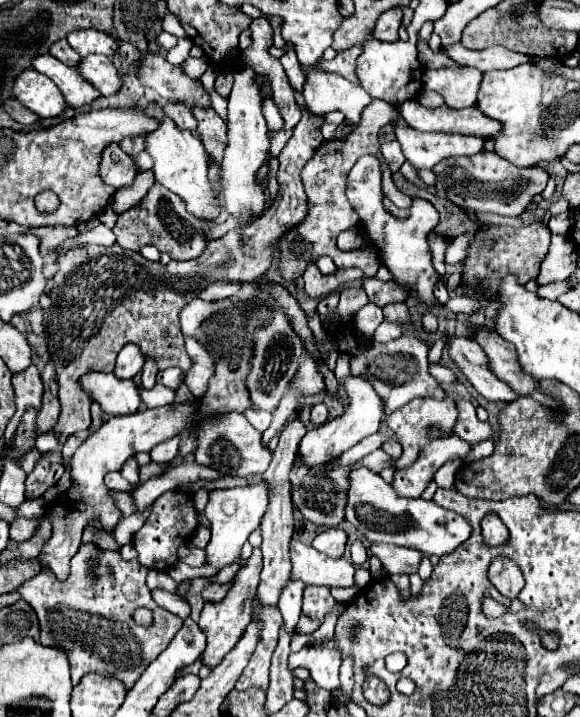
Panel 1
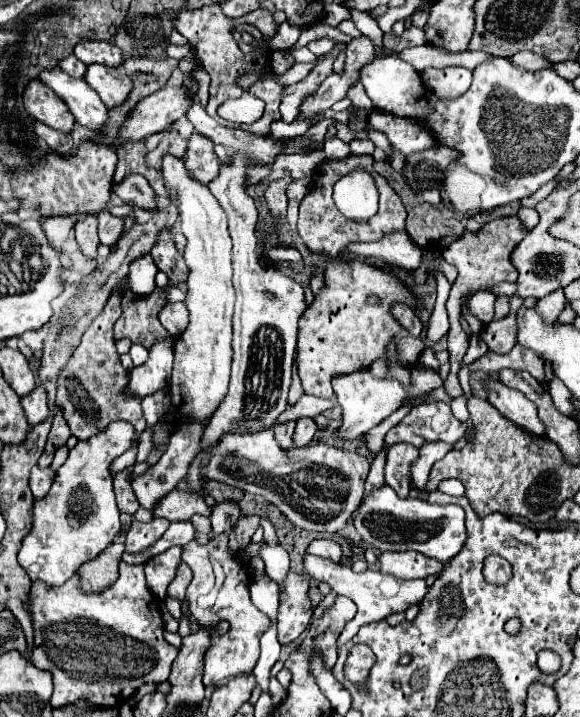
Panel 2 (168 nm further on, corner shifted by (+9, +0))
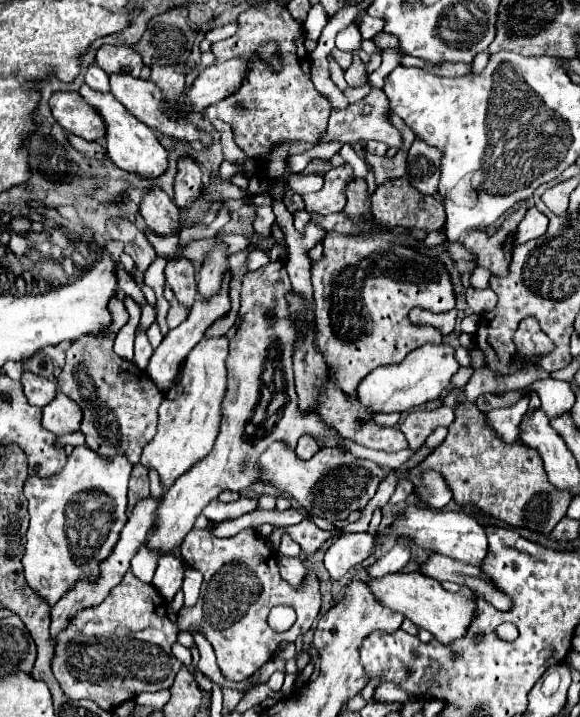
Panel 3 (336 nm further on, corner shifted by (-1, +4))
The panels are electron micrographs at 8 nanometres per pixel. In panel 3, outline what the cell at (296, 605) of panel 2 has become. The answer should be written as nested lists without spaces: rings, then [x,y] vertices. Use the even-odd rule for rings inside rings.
[[[214,523],[206,529],[192,529],[182,543],[182,559],[188,567],[198,569],[204,575],[198,603],[194,607],[182,607],[176,619],[180,631],[200,631],[206,635],[218,657],[218,667],[226,679],[242,681],[252,677],[268,659],[272,659],[282,641],[296,641],[298,635],[306,633],[318,611],[320,591],[318,579],[308,573],[302,589],[292,589],[278,573],[276,553],[268,549],[266,539],[254,529],[244,529],[234,537],[218,539],[212,535]],[[276,605],[294,607],[298,619],[286,633],[276,633],[268,627],[268,611]]]

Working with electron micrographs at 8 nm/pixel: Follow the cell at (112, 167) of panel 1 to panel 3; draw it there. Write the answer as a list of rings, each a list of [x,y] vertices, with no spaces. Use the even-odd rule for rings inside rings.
[[[158,187],[144,195],[140,203],[140,215],[144,217],[148,229],[154,231],[156,235],[170,237],[170,235],[178,235],[180,231],[180,209]]]

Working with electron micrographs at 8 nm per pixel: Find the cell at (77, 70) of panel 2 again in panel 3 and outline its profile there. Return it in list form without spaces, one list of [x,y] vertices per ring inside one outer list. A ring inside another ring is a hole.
[[[92,63],[88,67],[88,73],[86,73],[86,85],[94,91],[100,91],[100,93],[108,93],[110,91],[110,83],[108,83],[108,73],[102,71],[96,63]]]

